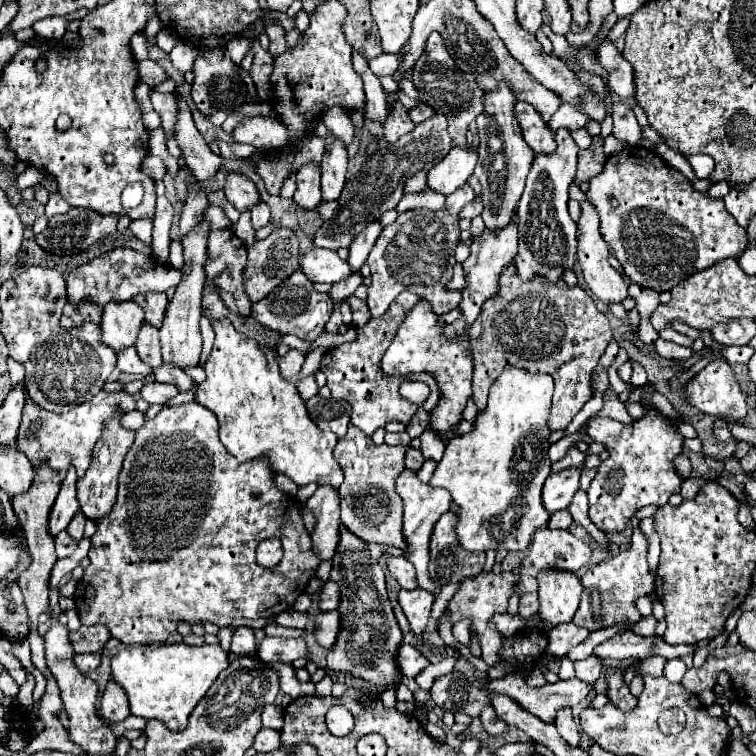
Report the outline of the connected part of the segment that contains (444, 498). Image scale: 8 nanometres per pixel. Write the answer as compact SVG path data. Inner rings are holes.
M405 469L397 477L397 489L399 489L399 495L403 497L403 503L405 503L405 513L403 513L403 537L405 537L405 543L407 543L407 547L403 549L405 557L417 569L419 587L423 587L427 591L437 591L439 585L433 583L429 579L429 573L427 573L427 565L429 565L429 539L431 539L433 527L439 521L439 517L451 509L451 495L445 489L433 489L433 487L421 483L417 479L417 473L409 471L409 469Z

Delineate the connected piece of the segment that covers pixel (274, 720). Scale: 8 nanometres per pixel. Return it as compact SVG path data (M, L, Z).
M265 705L263 713L261 713L261 719L263 719L263 727L271 727L271 729L281 729L283 727L281 713L275 709L275 705Z

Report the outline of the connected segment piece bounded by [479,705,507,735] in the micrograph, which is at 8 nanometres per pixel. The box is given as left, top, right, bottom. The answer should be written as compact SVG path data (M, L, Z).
M487 705L481 713L481 723L483 723L483 729L489 733L489 735L501 735L505 729L507 729L507 723L503 723L501 719L497 719L495 715L495 709L491 705Z

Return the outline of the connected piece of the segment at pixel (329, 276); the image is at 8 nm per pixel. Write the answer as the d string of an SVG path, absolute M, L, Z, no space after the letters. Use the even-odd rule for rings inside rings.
M311 247L301 255L301 271L313 283L337 283L351 275L347 261L333 249Z

